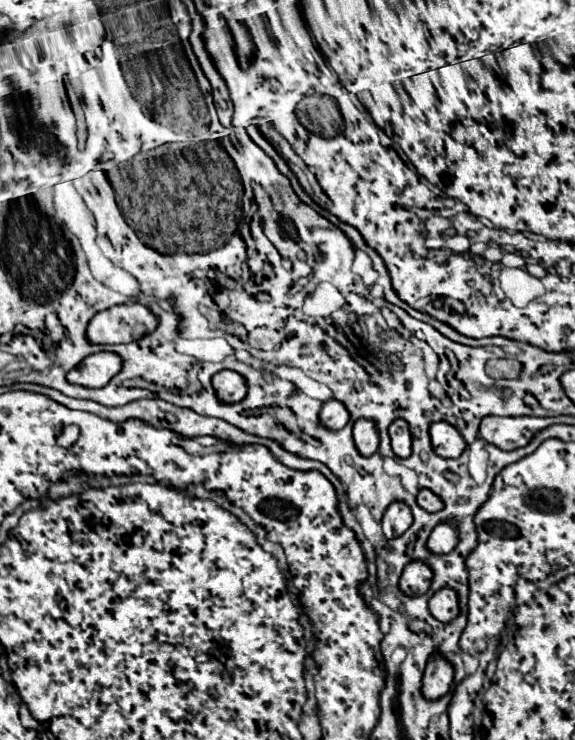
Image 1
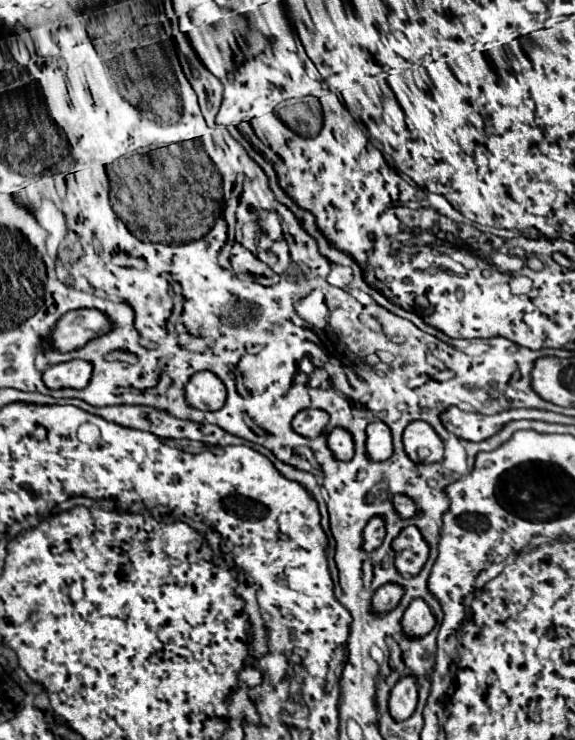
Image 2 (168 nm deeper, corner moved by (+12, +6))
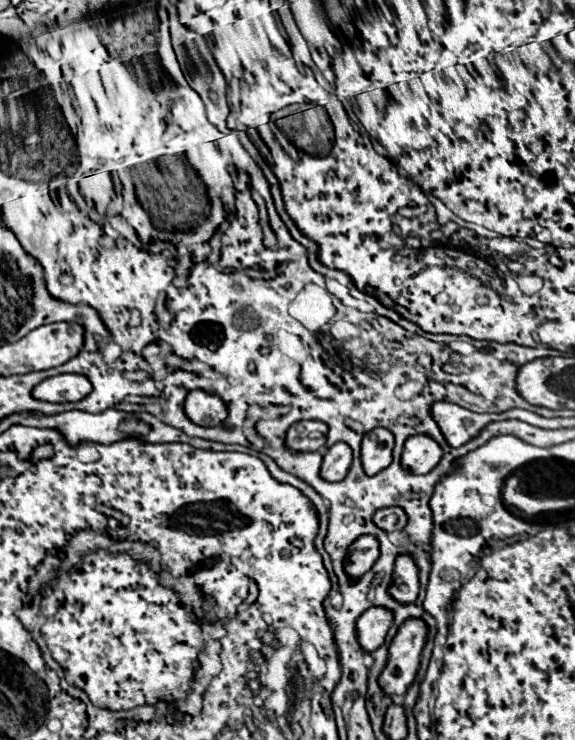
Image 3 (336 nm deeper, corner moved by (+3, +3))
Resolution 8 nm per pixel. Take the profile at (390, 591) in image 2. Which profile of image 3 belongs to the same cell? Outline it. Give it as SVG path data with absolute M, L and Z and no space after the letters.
M373 606L367 612L363 612L355 622L357 642L361 646L361 652L371 654L379 646L383 646L385 634L387 634L391 622L393 622L393 616L391 616L391 612L387 608Z

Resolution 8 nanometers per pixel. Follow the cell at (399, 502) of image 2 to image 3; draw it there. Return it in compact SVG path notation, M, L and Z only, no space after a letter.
M391 506L391 508L383 508L383 510L377 510L373 514L373 522L385 530L387 534L389 532L395 532L395 530L403 530L405 524L407 524L407 516L401 508L397 506Z

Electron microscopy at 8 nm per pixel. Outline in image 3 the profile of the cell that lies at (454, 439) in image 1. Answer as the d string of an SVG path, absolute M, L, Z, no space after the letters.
M417 434L405 440L403 454L401 454L401 466L407 472L413 474L427 474L437 466L441 460L441 448L439 444L425 434Z

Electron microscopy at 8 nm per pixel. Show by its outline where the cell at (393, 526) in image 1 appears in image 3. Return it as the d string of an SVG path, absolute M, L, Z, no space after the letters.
M359 536L345 556L345 572L353 584L375 564L379 558L379 542L373 536Z

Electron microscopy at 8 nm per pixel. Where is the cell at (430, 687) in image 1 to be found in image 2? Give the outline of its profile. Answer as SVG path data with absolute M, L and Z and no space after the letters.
M414 675L402 677L396 687L390 691L390 713L396 721L408 719L418 703L418 681Z

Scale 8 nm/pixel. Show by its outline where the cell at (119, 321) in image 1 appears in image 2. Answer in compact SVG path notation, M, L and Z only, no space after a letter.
M74 309L56 323L52 345L62 353L74 351L100 337L100 333L108 333L108 329L112 329L112 321L108 321L106 313L98 309Z

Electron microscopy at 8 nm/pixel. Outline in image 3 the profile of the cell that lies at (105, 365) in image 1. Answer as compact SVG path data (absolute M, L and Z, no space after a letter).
M61 374L43 380L33 388L33 398L43 400L43 402L55 402L55 404L65 404L65 402L77 402L85 398L93 390L91 382L81 376L81 374Z

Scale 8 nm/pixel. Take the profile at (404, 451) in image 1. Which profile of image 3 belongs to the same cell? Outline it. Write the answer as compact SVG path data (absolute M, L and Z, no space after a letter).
M375 428L363 436L361 464L367 476L375 476L391 464L393 434L385 428Z

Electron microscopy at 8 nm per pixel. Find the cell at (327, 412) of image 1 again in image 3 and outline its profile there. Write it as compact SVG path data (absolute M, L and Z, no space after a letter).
M303 420L295 422L285 438L285 444L293 452L315 452L325 446L327 440L327 424L319 420Z

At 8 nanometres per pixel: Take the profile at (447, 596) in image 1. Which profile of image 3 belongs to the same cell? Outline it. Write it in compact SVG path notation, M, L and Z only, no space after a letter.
M411 618L399 628L389 646L389 660L379 674L379 684L387 696L403 696L415 680L425 638L427 624L423 620Z

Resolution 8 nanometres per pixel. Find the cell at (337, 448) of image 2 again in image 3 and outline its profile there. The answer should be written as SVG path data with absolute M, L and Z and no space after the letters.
M337 442L323 456L321 478L329 482L339 482L347 476L349 466L351 466L351 448L345 442Z

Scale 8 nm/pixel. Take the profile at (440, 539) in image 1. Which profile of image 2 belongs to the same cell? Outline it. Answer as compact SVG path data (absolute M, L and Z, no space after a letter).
M414 525L402 529L402 533L392 543L396 551L396 567L400 573L416 575L422 565L428 561L430 545L424 541L424 535Z

